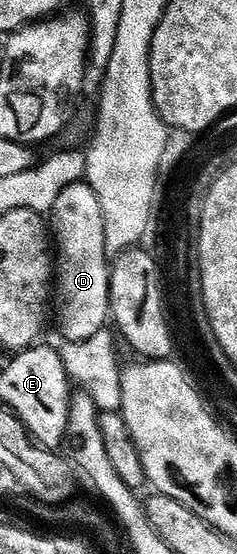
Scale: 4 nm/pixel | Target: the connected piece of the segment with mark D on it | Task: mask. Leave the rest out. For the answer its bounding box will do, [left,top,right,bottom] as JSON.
[51,181,111,341]

